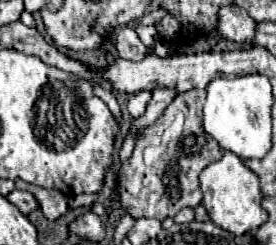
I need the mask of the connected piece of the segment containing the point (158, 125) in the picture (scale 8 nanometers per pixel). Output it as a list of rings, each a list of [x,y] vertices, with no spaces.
[[[205,90],[177,94],[161,118],[151,128],[147,128],[147,132],[143,132],[131,158],[121,166],[123,176],[119,182],[119,194],[125,212],[135,220],[165,220],[175,216],[185,206],[195,208],[201,204],[199,174],[207,164],[219,160],[223,154],[221,146],[203,130],[203,102]]]

